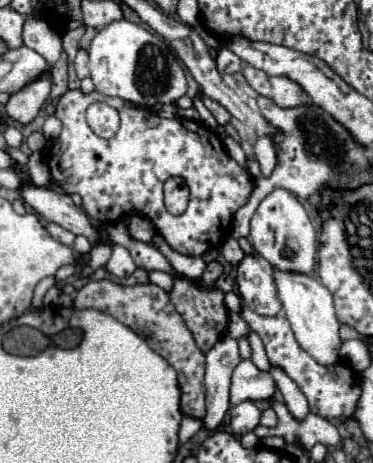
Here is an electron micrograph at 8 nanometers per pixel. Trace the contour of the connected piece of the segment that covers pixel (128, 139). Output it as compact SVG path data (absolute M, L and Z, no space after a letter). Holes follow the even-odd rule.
M80 89L66 91L66 95L60 97L54 115L62 121L62 133L54 141L56 153L48 153L48 157L46 157L46 163L50 167L50 179L54 183L60 183L64 193L82 195L82 205L88 213L88 217L96 219L102 225L112 225L130 213L138 213L138 215L144 215L154 225L158 235L162 235L174 251L188 255L188 257L202 257L206 251L210 251L210 247L214 249L218 243L222 243L224 227L232 225L234 213L242 205L246 205L246 201L252 193L254 183L252 183L250 173L244 171L222 149L222 141L218 139L218 135L210 133L208 127L204 127L202 123L196 123L196 121L190 121L184 117L164 119L146 107L130 107L128 103L124 103L118 97L106 97L106 95L100 95L98 91L82 93ZM94 101L106 101L108 105L118 109L118 113L122 117L120 129L112 139L102 139L102 137L94 135L88 127L86 111L88 111L88 105ZM168 177L182 177L188 181L188 187L194 189L194 203L188 203L188 209L178 217L168 215L168 211L164 209L164 203L162 203L162 185Z

